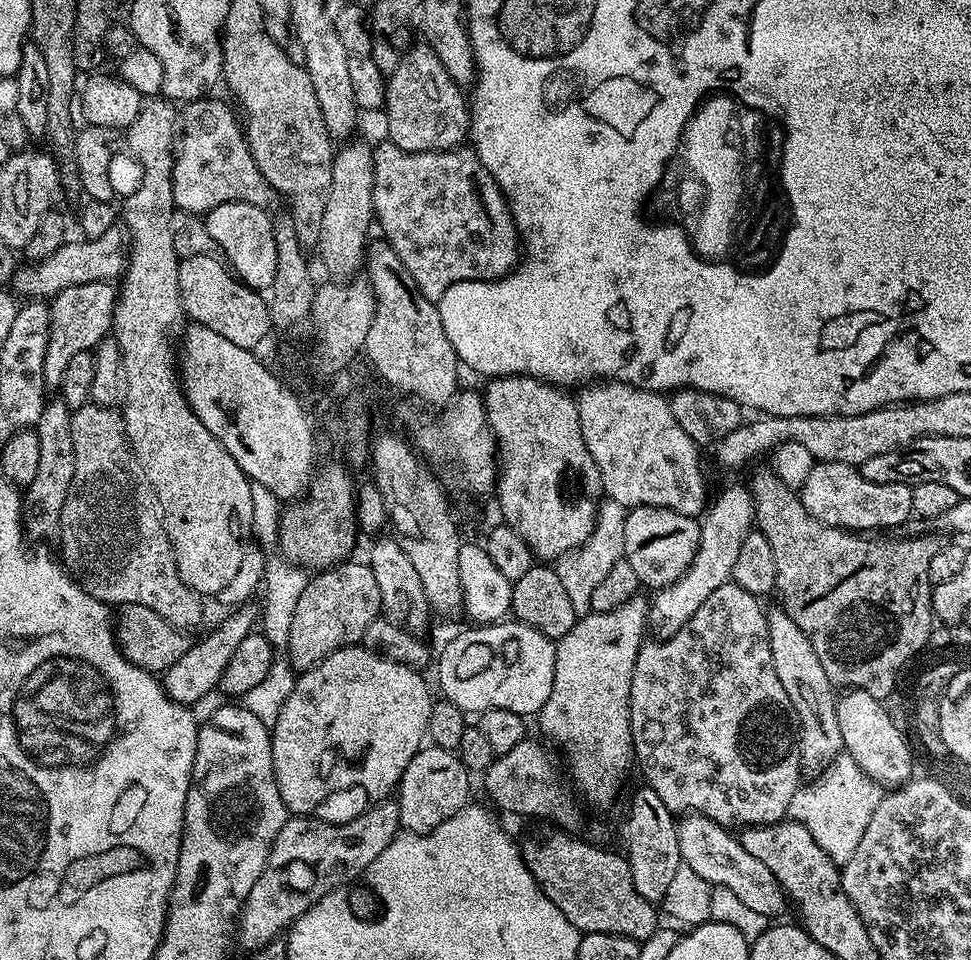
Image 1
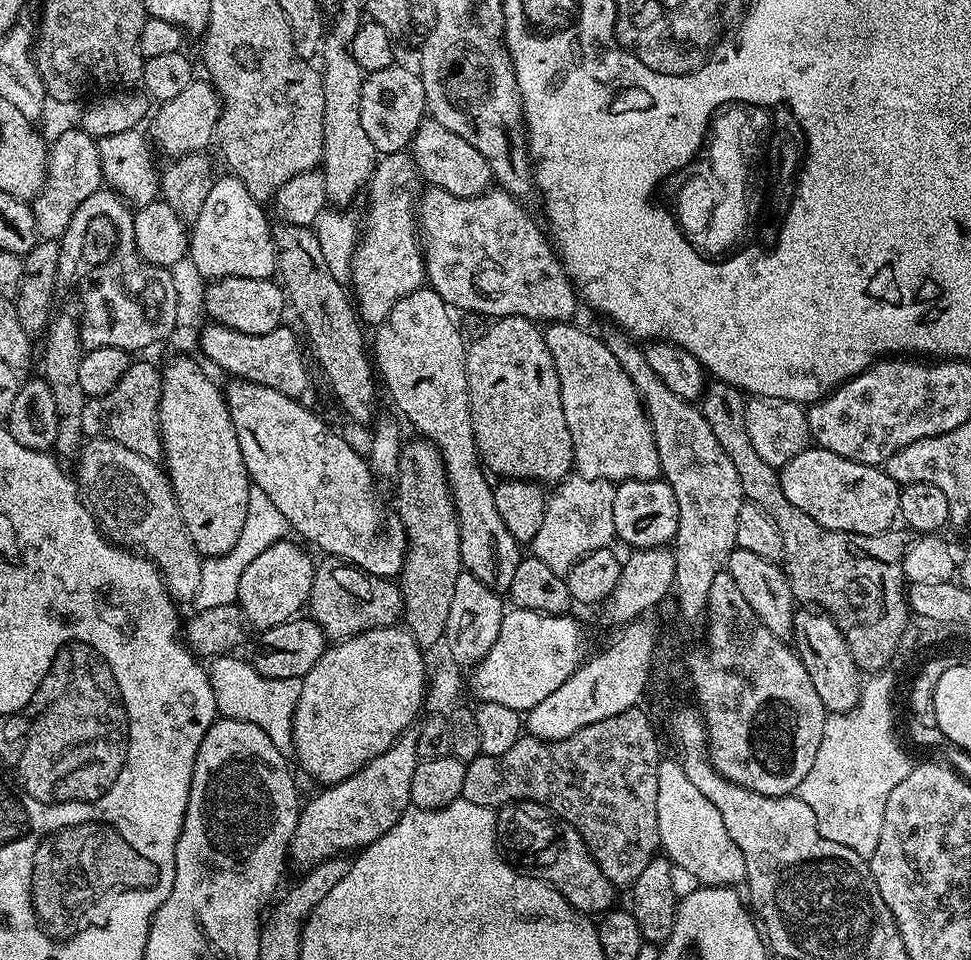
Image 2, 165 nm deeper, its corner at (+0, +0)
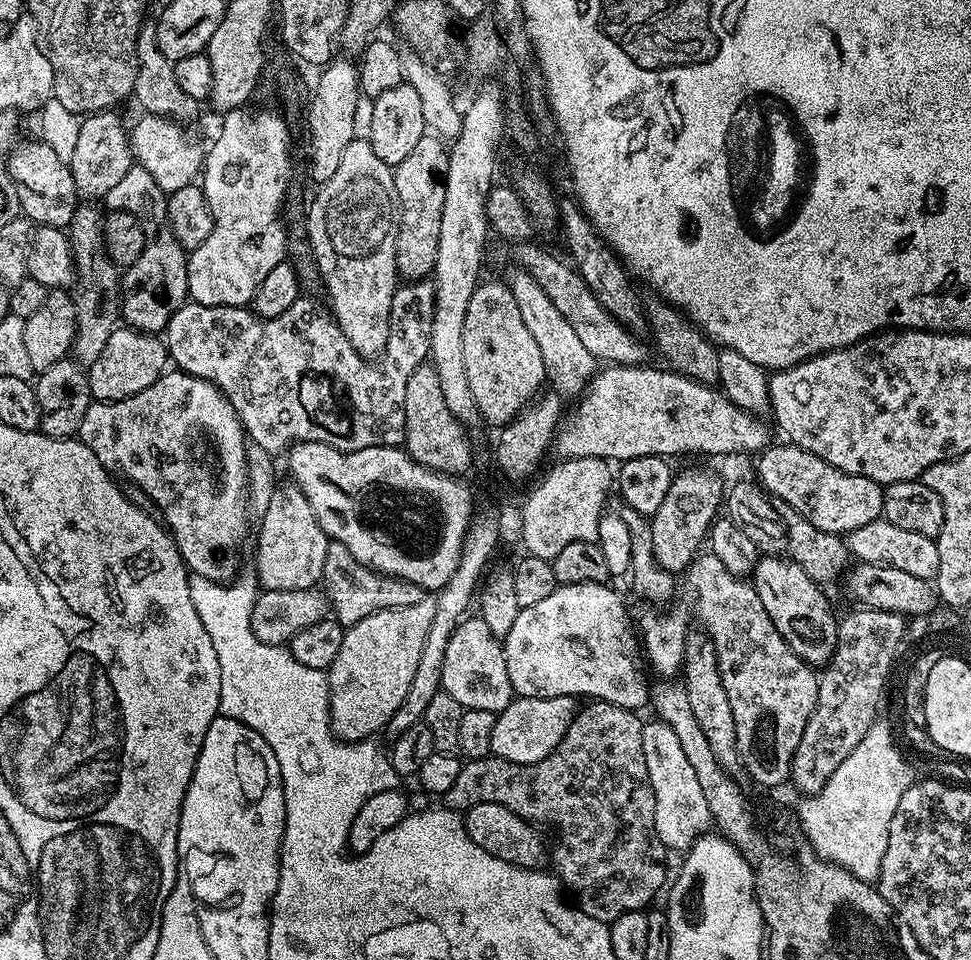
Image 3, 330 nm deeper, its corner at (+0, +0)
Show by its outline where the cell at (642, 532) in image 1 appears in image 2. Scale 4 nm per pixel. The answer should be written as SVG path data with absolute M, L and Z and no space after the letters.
M622 480L616 484L614 494L614 526L619 543L629 544L629 549L637 548L663 548L671 545L676 538L678 530L678 498L674 498L674 490L667 480Z

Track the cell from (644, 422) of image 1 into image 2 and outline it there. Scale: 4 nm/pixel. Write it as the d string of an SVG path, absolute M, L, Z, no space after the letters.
M552 322L543 329L544 341L550 350L550 358L554 358L554 370L558 370L558 382L562 390L562 410L566 413L566 426L570 426L570 442L574 450L574 458L572 459L575 471L579 475L586 478L594 478L595 480L610 480L619 482L622 480L655 480L661 475L660 462L658 460L658 446L654 444L654 434L650 430L650 422L648 415L644 409L644 403L640 400L638 390L634 386L634 382L630 380L626 374L626 370L622 370L622 366L618 366L618 358L614 358L614 354L610 354L610 350L606 350L604 341L599 335L583 332L580 328L575 328L572 322Z

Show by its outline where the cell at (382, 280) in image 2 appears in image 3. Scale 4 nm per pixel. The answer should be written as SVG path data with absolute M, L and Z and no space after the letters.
M425 134L409 156L395 165L392 177L400 195L400 229L396 243L396 270L405 281L433 275L438 258L438 234L442 230L442 202L446 198L448 148L436 134Z

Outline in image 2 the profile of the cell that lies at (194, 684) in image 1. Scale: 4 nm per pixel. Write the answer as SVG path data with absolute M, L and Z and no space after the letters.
M277 542L272 544L246 570L242 570L242 578L238 578L238 594L236 599L244 618L253 629L273 628L282 622L299 617L307 605L308 595L312 592L314 560L307 556L301 545Z

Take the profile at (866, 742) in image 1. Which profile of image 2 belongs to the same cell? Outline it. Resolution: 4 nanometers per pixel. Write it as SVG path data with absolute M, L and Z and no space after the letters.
M800 610L797 611L794 622L792 623L791 643L794 645L794 651L806 666L806 674L810 674L810 682L814 682L814 690L818 690L818 698L822 698L822 706L825 713L849 712L858 702L860 697L860 685L862 683L862 673L860 668L854 662L838 626L831 620L825 612L819 610Z

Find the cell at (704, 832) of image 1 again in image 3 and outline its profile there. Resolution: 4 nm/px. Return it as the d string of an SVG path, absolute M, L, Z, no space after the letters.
M652 718L652 721L649 719L645 723L642 750L646 754L646 770L650 774L650 786L654 790L654 826L658 838L665 848L691 849L695 840L705 835L712 824L712 815L706 806L706 794L702 794L702 785L698 783L698 777L695 776L694 769L690 767L690 762L686 759L686 753L682 750L674 730L670 730L666 722Z

